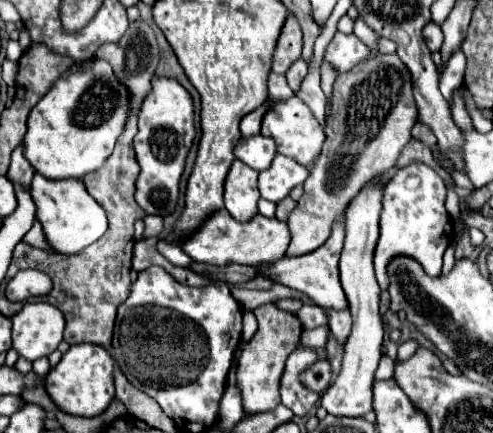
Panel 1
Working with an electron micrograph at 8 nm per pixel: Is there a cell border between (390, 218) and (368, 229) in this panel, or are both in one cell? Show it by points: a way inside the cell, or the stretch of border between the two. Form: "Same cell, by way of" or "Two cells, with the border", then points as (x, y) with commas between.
Two cells, with the border (381, 291), (378, 281), (376, 280), (373, 259), (375, 249), (377, 246), (377, 241), (379, 238), (379, 219), (386, 184)

